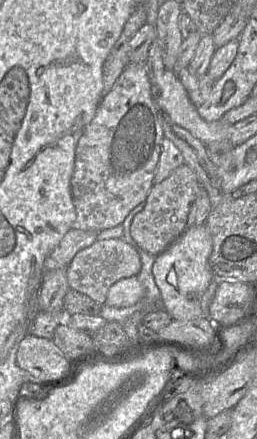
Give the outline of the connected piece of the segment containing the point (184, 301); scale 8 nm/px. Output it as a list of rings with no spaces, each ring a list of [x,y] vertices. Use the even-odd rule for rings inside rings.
[[[205,225],[186,228],[184,233],[172,243],[163,253],[157,256],[152,271],[155,282],[161,292],[164,310],[173,320],[193,320],[207,317],[201,308],[201,299],[209,287],[214,274],[209,265],[209,257],[212,252],[212,237]]]

